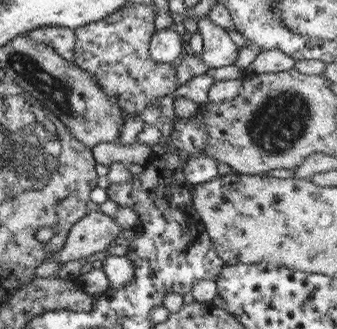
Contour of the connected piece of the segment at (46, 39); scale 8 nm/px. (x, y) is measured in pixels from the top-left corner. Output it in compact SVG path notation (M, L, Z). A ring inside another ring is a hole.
M37 27L29 32L28 39L35 44L45 45L65 60L72 61L72 50L76 41L75 30L65 27Z

